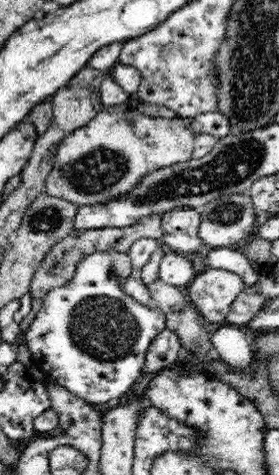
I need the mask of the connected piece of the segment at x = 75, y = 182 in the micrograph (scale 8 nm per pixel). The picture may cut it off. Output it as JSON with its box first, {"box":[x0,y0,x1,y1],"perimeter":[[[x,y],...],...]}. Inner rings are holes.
{"box":[45,102,194,206],"perimeter":[[[131,102],[102,109],[57,147],[45,192],[80,206],[124,197],[145,174],[192,158],[194,132],[183,117],[167,119],[139,113]]]}

